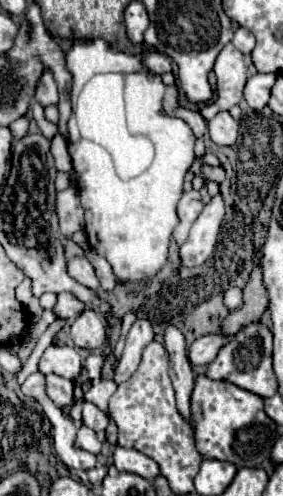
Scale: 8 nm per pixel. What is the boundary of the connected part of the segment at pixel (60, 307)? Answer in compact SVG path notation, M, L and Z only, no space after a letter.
M60 292L58 294L58 302L54 306L54 314L56 316L62 316L62 318L68 318L68 320L74 320L84 308L86 306L78 298L70 296L68 292Z

